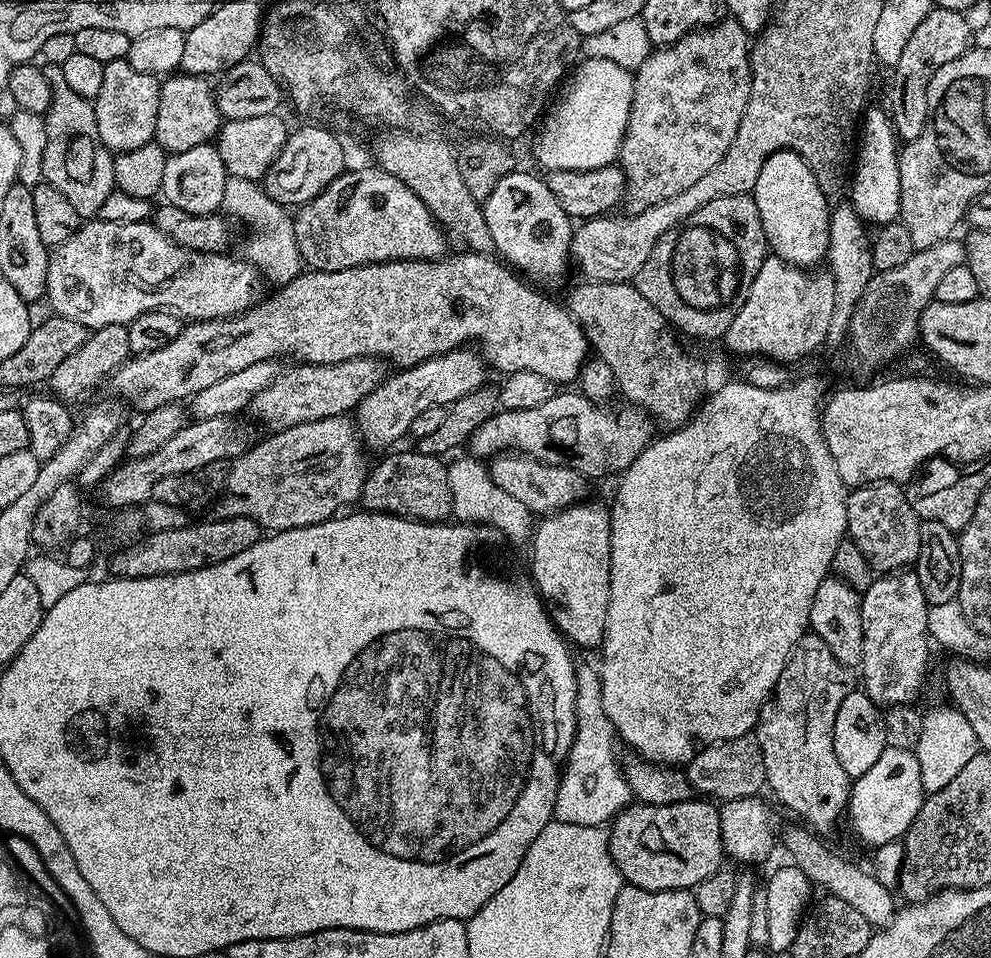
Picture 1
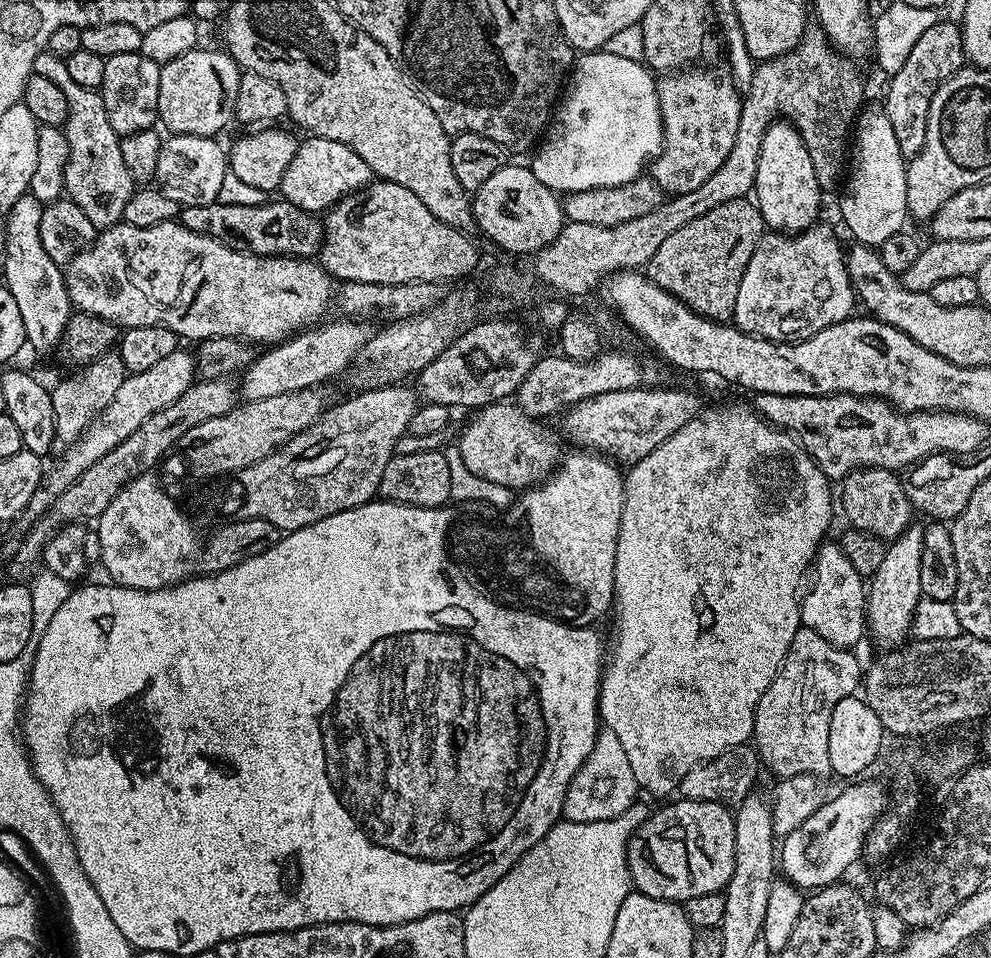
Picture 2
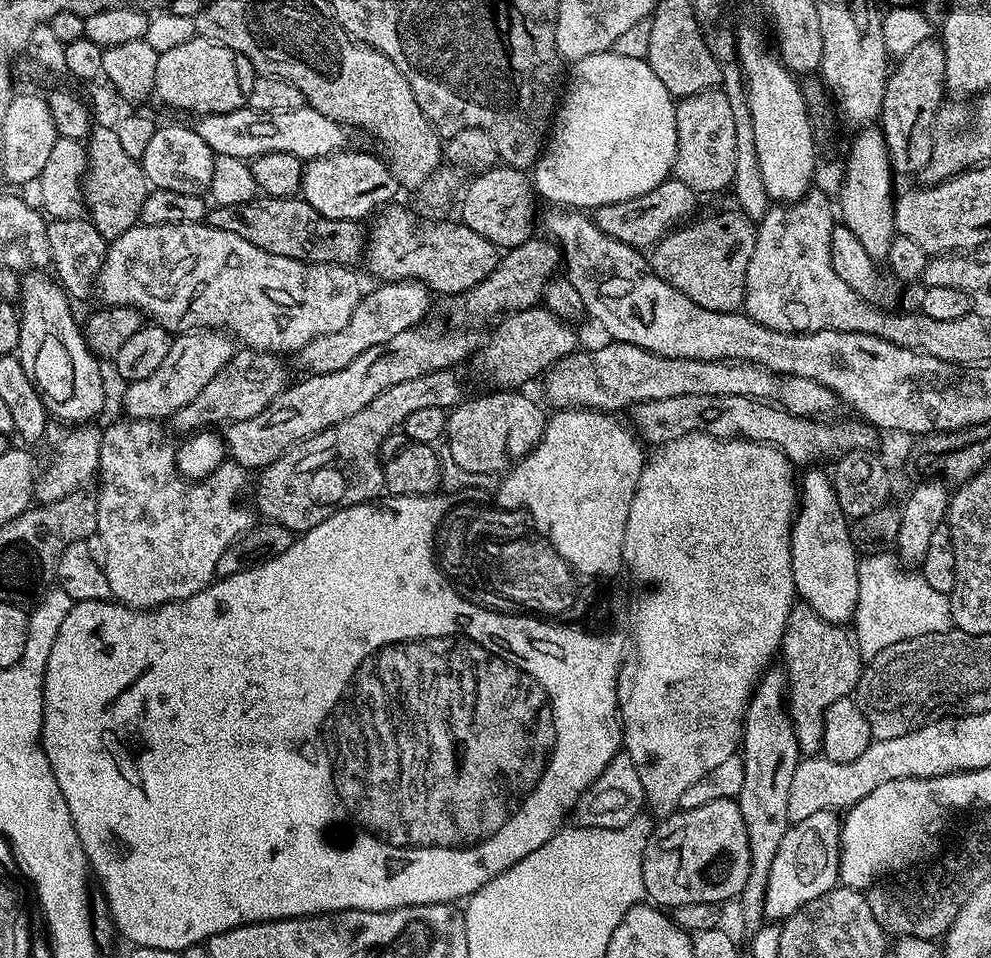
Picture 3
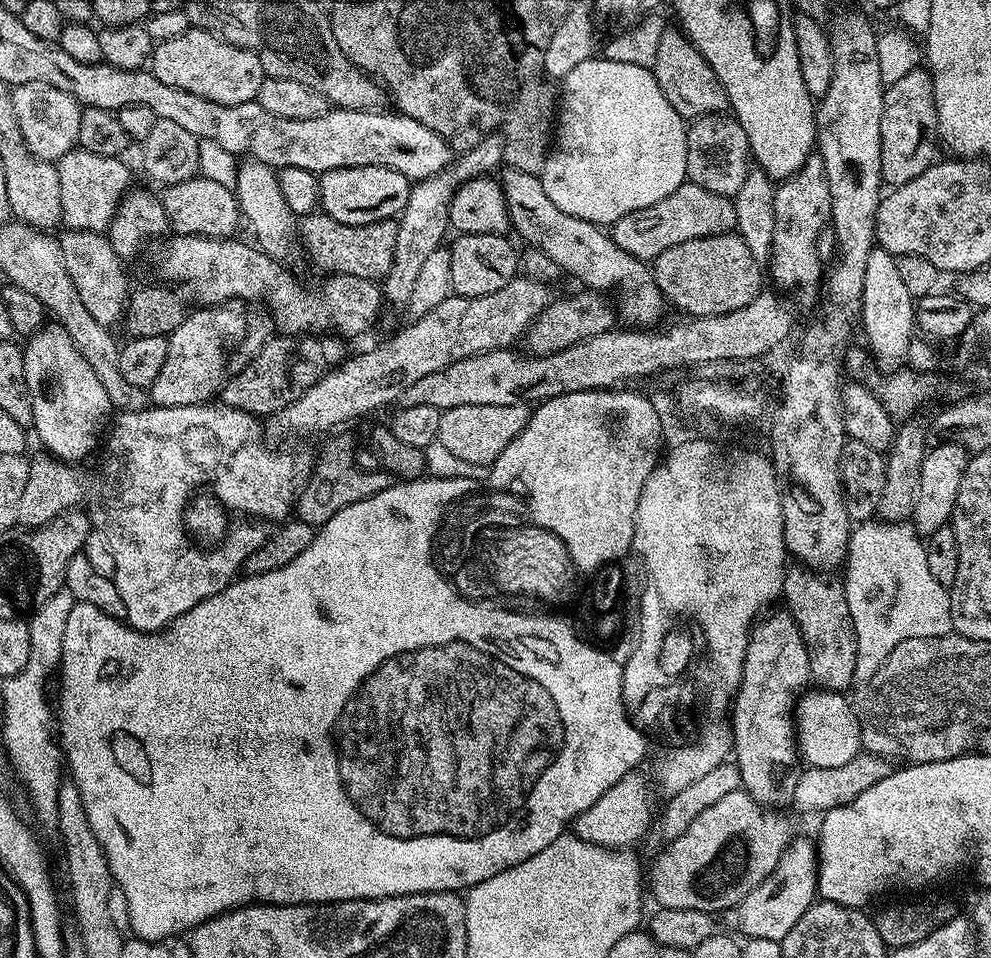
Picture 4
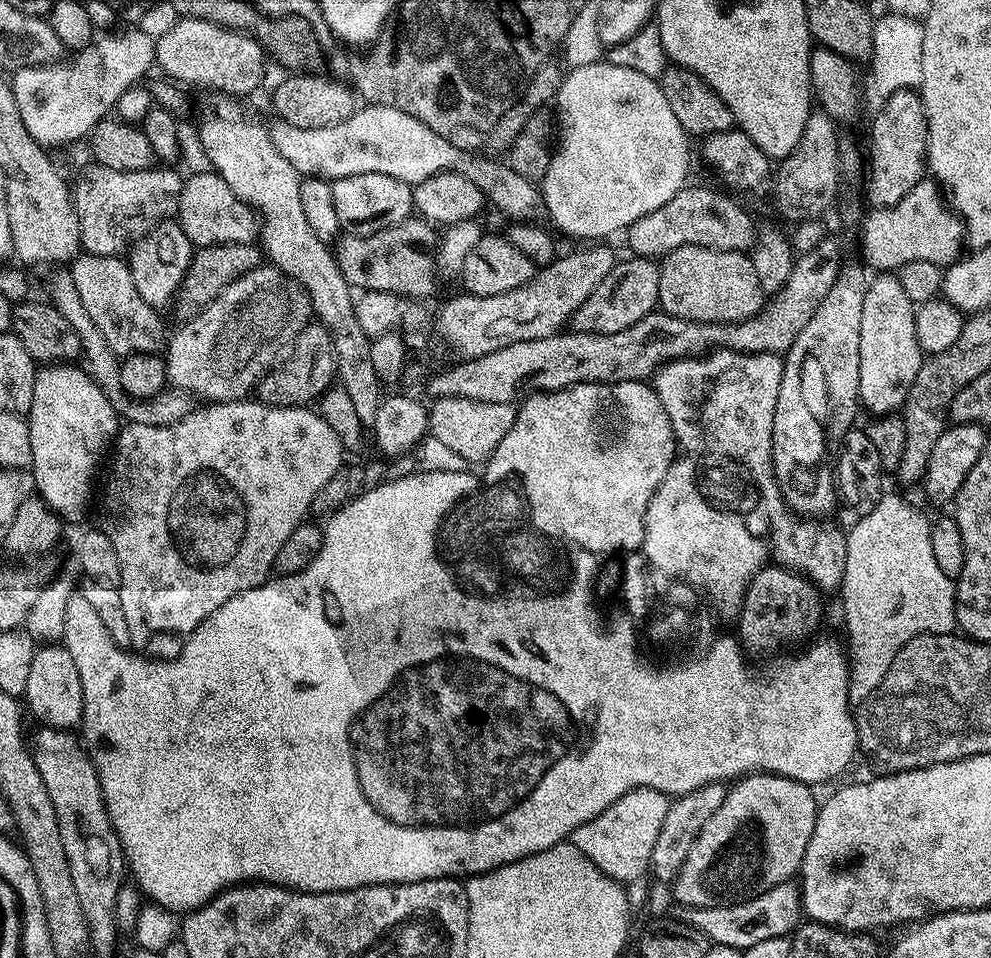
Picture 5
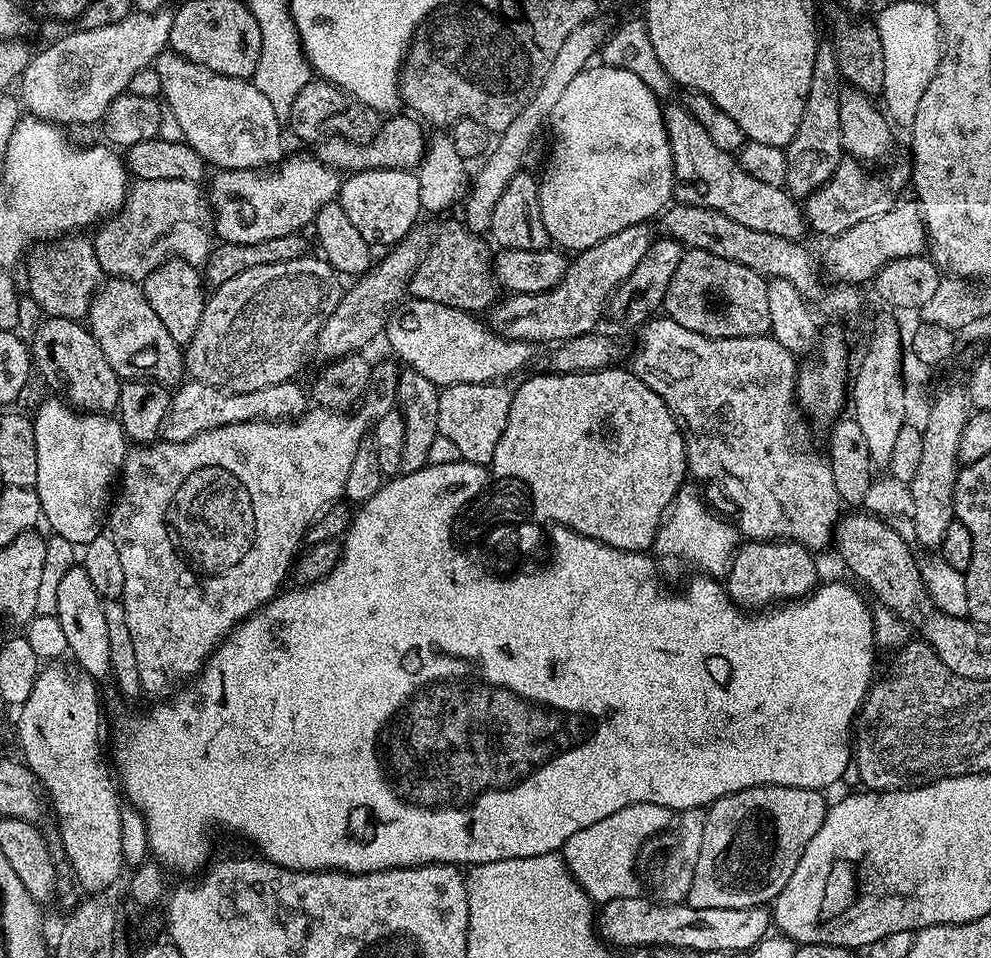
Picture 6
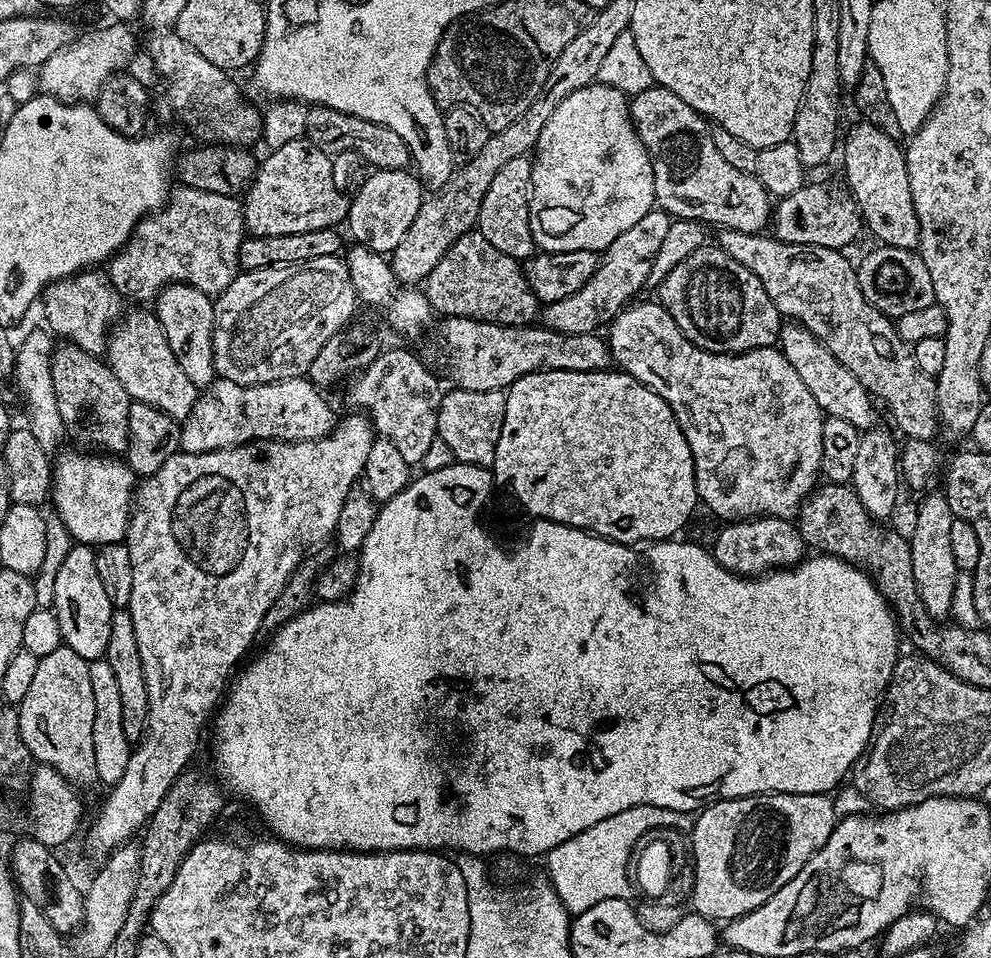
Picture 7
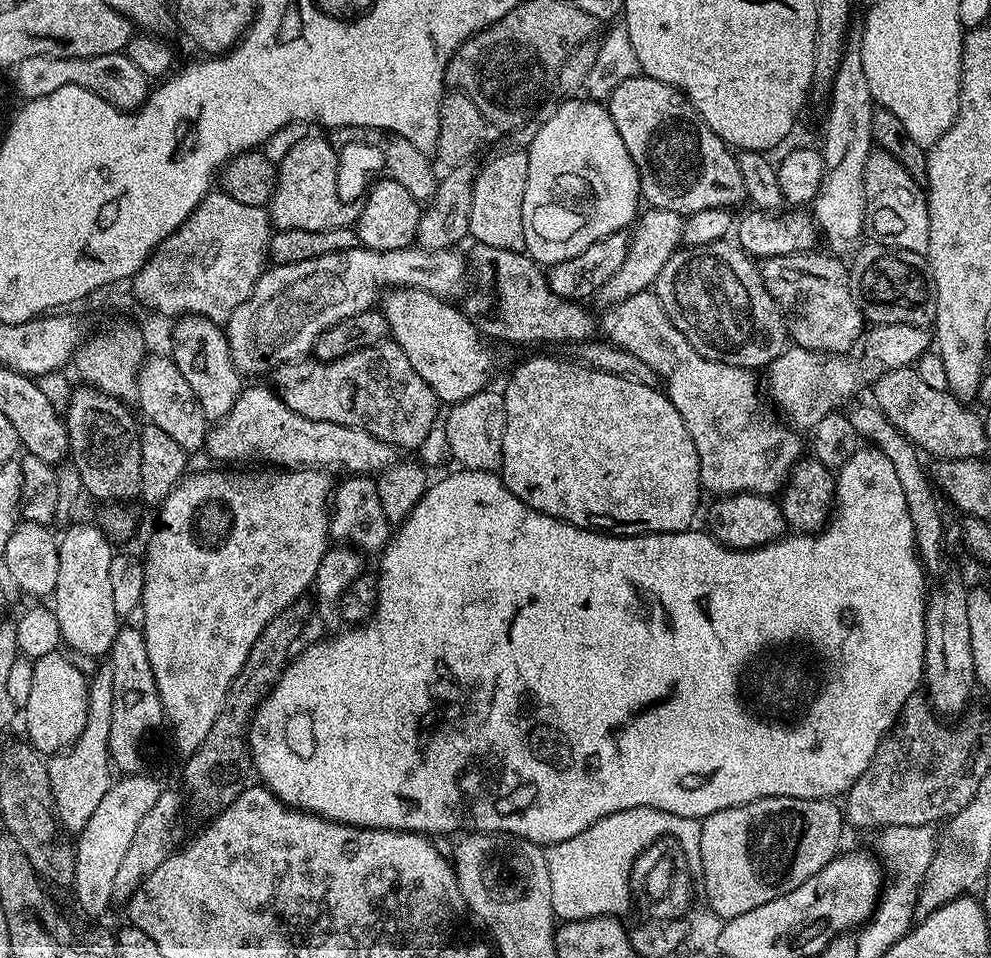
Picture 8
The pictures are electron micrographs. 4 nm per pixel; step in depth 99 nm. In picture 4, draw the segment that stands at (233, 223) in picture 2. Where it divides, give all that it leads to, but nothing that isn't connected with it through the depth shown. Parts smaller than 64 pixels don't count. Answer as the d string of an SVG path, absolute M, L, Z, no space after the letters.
M317 210L309 216L299 217L298 240L303 251L304 248L308 251L309 258L318 267L325 268L325 273L380 282L388 275L394 258L396 225L397 221L391 219L370 222L366 226L350 226Z

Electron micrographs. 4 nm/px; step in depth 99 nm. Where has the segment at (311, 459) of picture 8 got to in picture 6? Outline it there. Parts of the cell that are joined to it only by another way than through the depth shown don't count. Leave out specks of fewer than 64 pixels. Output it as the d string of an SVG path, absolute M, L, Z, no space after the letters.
M188 378L172 392L172 410L166 424L166 439L170 442L186 442L218 426L251 420L294 420L309 411L308 404L310 400L305 389L303 392L296 382L275 384L249 392L225 392L223 388L206 386L206 382Z

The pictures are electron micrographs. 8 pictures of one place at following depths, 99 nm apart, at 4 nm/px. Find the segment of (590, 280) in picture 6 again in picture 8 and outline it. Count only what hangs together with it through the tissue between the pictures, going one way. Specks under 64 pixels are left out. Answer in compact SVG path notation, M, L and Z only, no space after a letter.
M645 207L631 229L626 262L616 271L614 278L607 280L599 290L598 300L601 300L601 305L616 304L619 300L625 300L627 296L651 289L662 266L666 266L666 262L670 262L670 258L681 247L683 235L684 216L681 213Z

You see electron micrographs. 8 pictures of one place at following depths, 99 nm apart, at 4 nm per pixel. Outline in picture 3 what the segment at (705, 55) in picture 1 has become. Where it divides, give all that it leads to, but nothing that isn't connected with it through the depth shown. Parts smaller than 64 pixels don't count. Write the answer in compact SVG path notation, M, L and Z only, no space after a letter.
M722 90L699 92L685 96L676 106L676 157L672 163L675 179L686 182L697 194L720 192L729 187L734 178L734 114Z

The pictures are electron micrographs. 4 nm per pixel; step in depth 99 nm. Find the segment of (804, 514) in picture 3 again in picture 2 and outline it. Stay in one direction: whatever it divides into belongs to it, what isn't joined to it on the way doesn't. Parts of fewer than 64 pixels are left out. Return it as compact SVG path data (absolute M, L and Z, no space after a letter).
M825 542L812 559L810 575L800 596L800 622L803 627L822 634L826 642L839 648L855 649L856 643L866 636L868 626L868 593L865 577L854 570L854 562L846 558L839 543Z

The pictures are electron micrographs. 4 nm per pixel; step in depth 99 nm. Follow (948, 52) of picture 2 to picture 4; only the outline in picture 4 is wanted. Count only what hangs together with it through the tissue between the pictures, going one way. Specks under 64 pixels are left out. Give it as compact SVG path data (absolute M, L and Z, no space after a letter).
M916 67L910 70L910 74L905 74L903 78L898 78L898 82L887 85L884 90L884 109L882 110L882 138L880 139L880 161L882 162L882 174L884 184L895 186L905 184L922 170L926 170L931 164L937 163L936 144L938 148L938 133L940 123L936 113L936 103L934 102L934 90L932 89L932 75L923 67Z

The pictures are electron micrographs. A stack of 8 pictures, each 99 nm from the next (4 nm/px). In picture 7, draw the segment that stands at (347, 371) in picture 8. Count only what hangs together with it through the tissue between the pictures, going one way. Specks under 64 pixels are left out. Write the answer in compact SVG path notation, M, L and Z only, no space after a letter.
M385 349L349 386L349 402L368 416L375 433L394 442L397 451L401 452L402 458L410 466L421 465L430 445L438 436L437 410L444 393L437 378L423 362L408 350Z

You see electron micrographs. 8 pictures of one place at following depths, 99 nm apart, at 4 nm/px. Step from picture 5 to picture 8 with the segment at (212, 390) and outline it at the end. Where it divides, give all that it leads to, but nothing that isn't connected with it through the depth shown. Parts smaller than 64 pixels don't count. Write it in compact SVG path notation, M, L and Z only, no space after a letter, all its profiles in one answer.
M421 246L375 252L366 247L331 252L322 258L310 258L310 262L290 262L269 267L258 278L254 290L242 306L229 314L226 321L228 349L236 371L245 377L259 372L271 373L279 366L305 359L315 349L316 339L330 326L345 320L347 316L362 314L381 299L382 290L417 288L449 302L463 297L468 288L468 264L456 248L442 248L427 252Z

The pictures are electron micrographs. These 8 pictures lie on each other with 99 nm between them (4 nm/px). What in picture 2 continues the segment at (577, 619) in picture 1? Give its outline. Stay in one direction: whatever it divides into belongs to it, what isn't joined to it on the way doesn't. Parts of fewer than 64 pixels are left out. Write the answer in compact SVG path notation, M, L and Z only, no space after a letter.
M572 450L565 460L563 457L559 461L552 476L523 493L524 516L528 519L526 532L532 549L553 573L556 571L570 587L580 591L585 610L596 620L604 615L607 617L614 608L614 558L618 550L618 530L622 518L624 477L621 465L609 457L591 450Z

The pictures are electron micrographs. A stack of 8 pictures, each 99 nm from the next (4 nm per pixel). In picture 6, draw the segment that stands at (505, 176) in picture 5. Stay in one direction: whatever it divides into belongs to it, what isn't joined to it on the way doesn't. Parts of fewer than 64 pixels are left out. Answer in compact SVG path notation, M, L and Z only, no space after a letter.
M396 114L391 118L385 119L381 123L378 134L374 134L374 138L363 142L345 140L342 136L332 136L328 140L320 141L318 158L323 164L328 164L344 174L361 172L367 168L415 169L419 165L420 159L424 156L426 135L424 136L423 130L419 128L421 125L411 115L400 115Z

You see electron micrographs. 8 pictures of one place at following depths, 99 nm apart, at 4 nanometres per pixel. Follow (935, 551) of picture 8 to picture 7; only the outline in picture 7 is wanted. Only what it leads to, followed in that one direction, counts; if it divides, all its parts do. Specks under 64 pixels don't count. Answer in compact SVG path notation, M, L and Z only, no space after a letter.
M795 322L785 323L780 329L778 347L784 353L786 362L794 366L798 378L806 382L806 390L814 394L814 402L818 402L825 417L843 418L850 422L850 426L861 430L877 427L877 405L866 386L862 386L862 382L858 382L858 378L854 378L854 374L850 374L850 370L846 370L846 366L842 366L842 362L838 362L838 358L834 358L830 350L826 350L824 343L810 334L810 330Z

